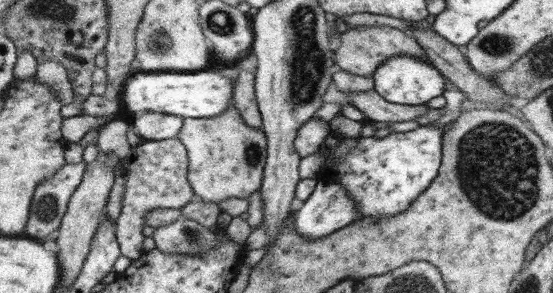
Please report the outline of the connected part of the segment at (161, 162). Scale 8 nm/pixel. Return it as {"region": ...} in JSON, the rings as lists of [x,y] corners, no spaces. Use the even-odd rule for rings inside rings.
{"region":[[[177,137],[158,141],[143,140],[132,146],[122,159],[126,181],[123,189],[120,214],[114,221],[114,239],[120,256],[131,261],[142,254],[142,227],[146,225],[146,213],[156,208],[183,208],[193,191],[187,180],[187,153]]]}

